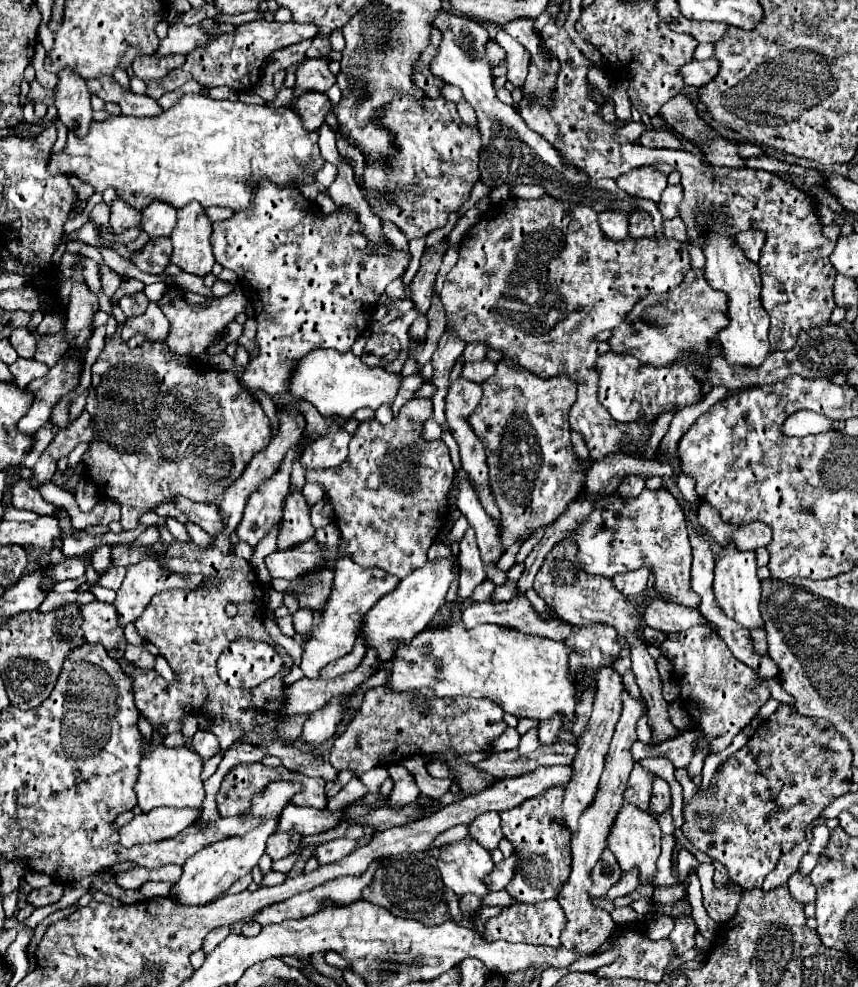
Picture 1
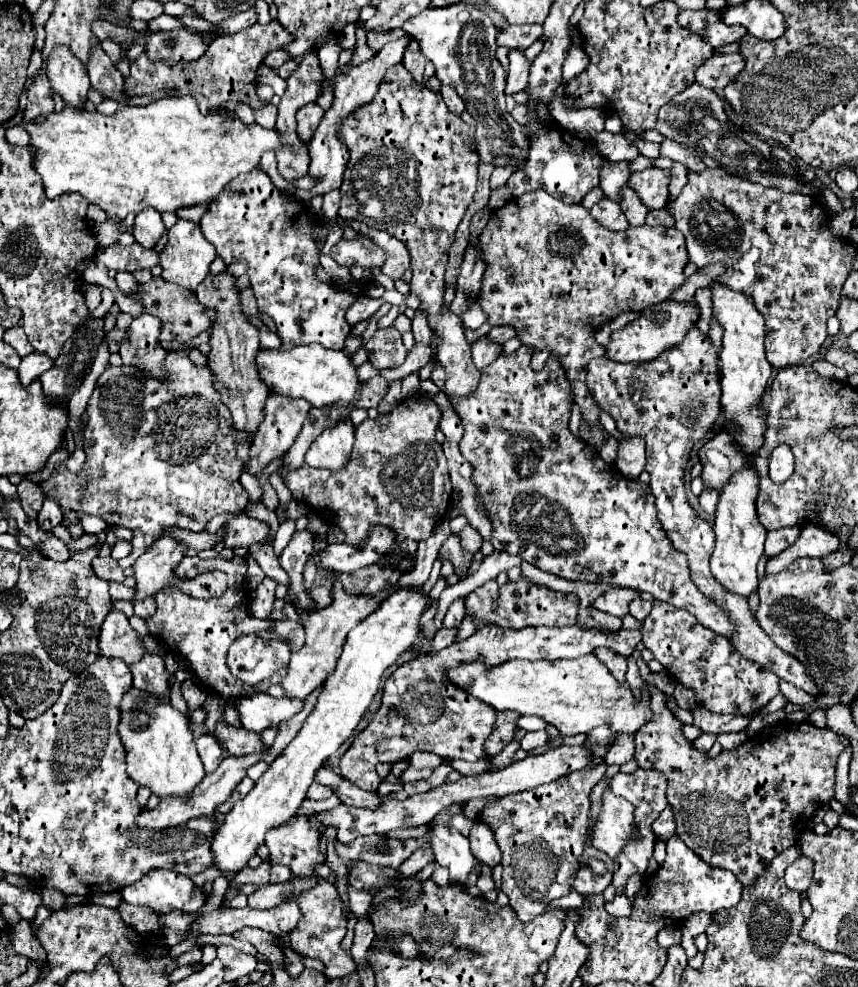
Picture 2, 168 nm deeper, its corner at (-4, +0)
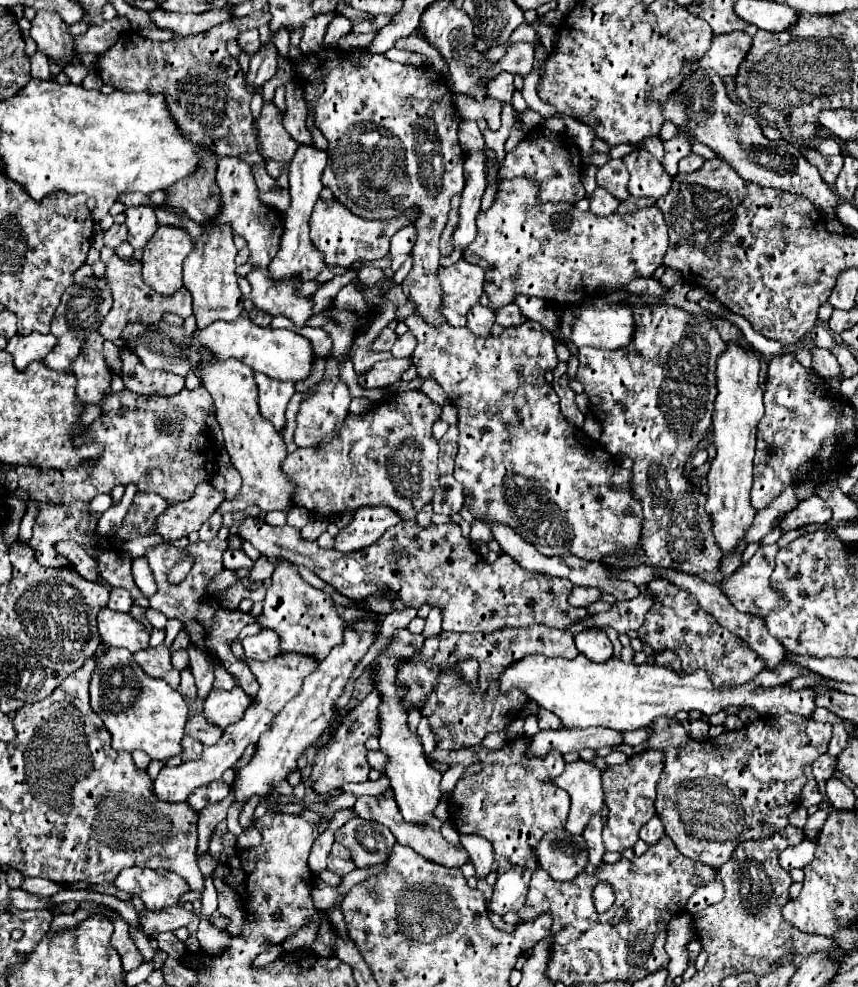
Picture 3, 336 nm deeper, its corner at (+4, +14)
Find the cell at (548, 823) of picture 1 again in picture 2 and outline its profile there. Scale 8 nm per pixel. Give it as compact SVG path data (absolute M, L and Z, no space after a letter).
M606 763L594 767L594 771L574 771L554 783L506 795L482 811L480 821L494 831L494 839L502 851L502 891L508 895L508 905L518 915L518 921L530 923L536 915L544 913L552 899L572 891L570 883L578 871L576 857L584 851L590 825L590 791L604 771Z

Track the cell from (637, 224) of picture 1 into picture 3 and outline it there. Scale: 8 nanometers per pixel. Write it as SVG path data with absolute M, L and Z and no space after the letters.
M622 159L608 161L596 173L596 183L604 187L608 193L612 193L614 197L618 197L618 201L626 201L630 197L628 179L630 179L630 173Z

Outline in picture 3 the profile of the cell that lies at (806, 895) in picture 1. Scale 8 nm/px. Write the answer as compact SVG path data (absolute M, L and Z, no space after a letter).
M802 839L798 845L792 845L792 847L786 847L782 853L780 853L780 867L790 871L794 867L804 867L806 863L810 863L814 857L814 841L810 839Z

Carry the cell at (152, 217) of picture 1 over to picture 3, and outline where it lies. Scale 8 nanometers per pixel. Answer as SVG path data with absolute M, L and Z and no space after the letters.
M146 205L128 207L126 209L126 227L128 227L128 243L134 249L142 249L158 227L154 207L146 207Z

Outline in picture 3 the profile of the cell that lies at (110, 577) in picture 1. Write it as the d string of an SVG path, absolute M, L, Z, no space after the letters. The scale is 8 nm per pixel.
M114 587L110 591L110 601L108 601L108 607L114 609L114 611L128 611L132 605L132 597L126 589L122 587Z

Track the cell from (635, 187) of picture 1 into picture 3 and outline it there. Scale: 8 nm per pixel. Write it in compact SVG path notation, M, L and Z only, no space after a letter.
M636 149L624 157L630 171L630 195L660 199L670 191L672 177L664 171L662 163L644 149Z

